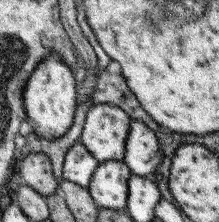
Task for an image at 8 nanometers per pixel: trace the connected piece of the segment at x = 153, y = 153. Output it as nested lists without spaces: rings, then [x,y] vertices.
[[[132,120],[125,143],[125,161],[131,174],[149,177],[162,162],[157,134],[141,120]]]

